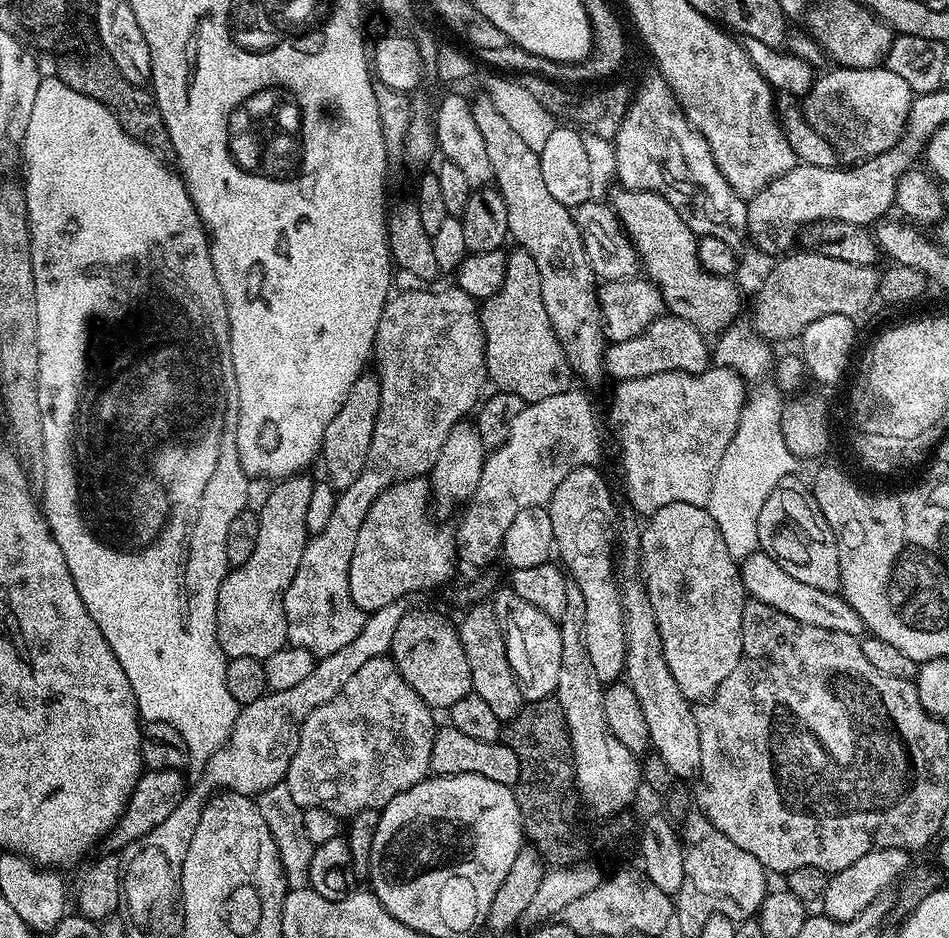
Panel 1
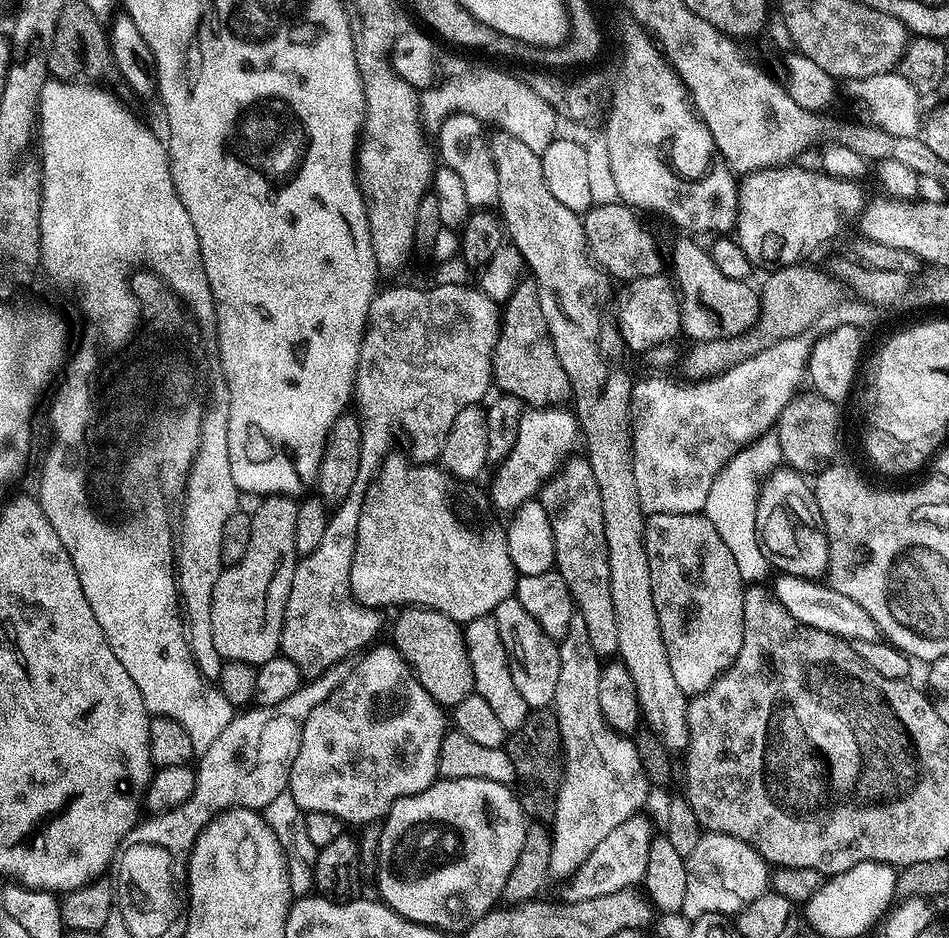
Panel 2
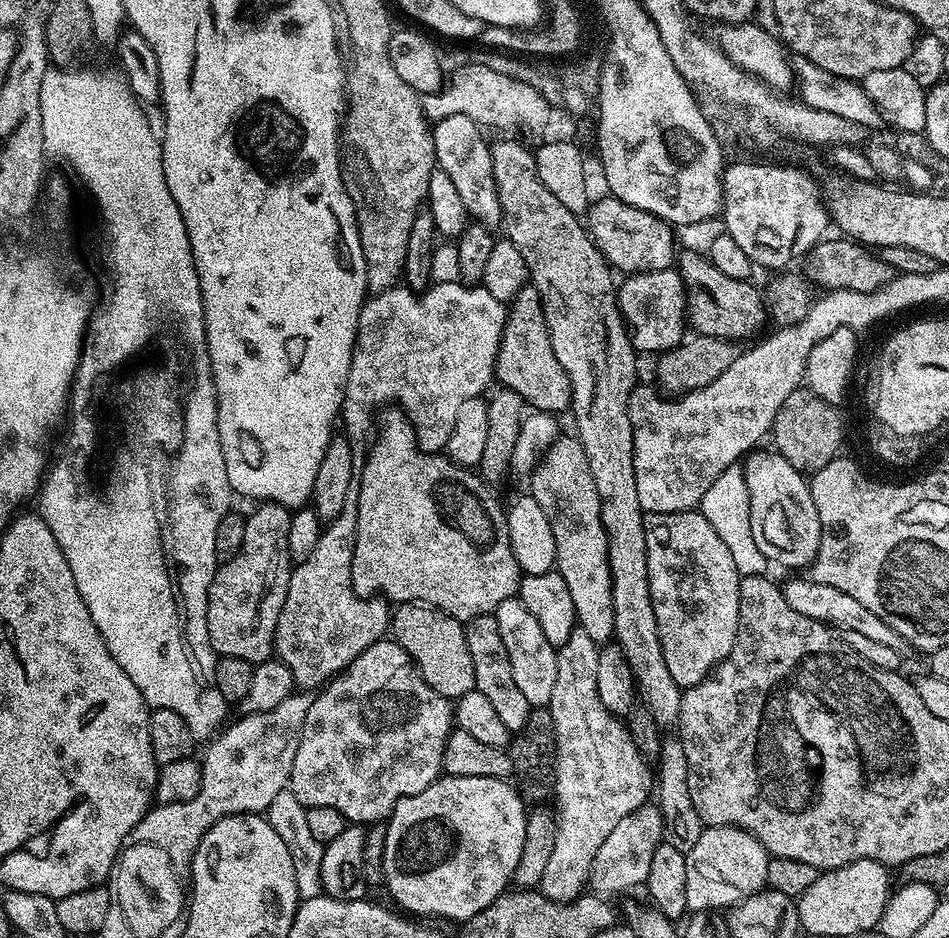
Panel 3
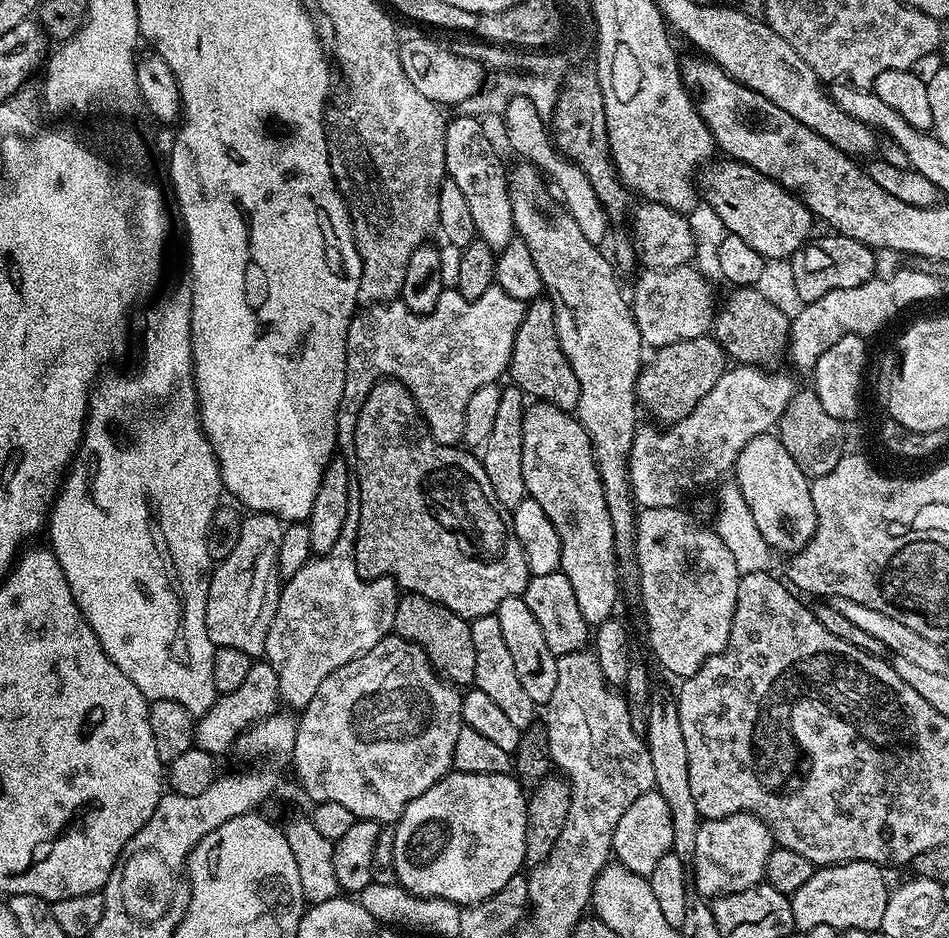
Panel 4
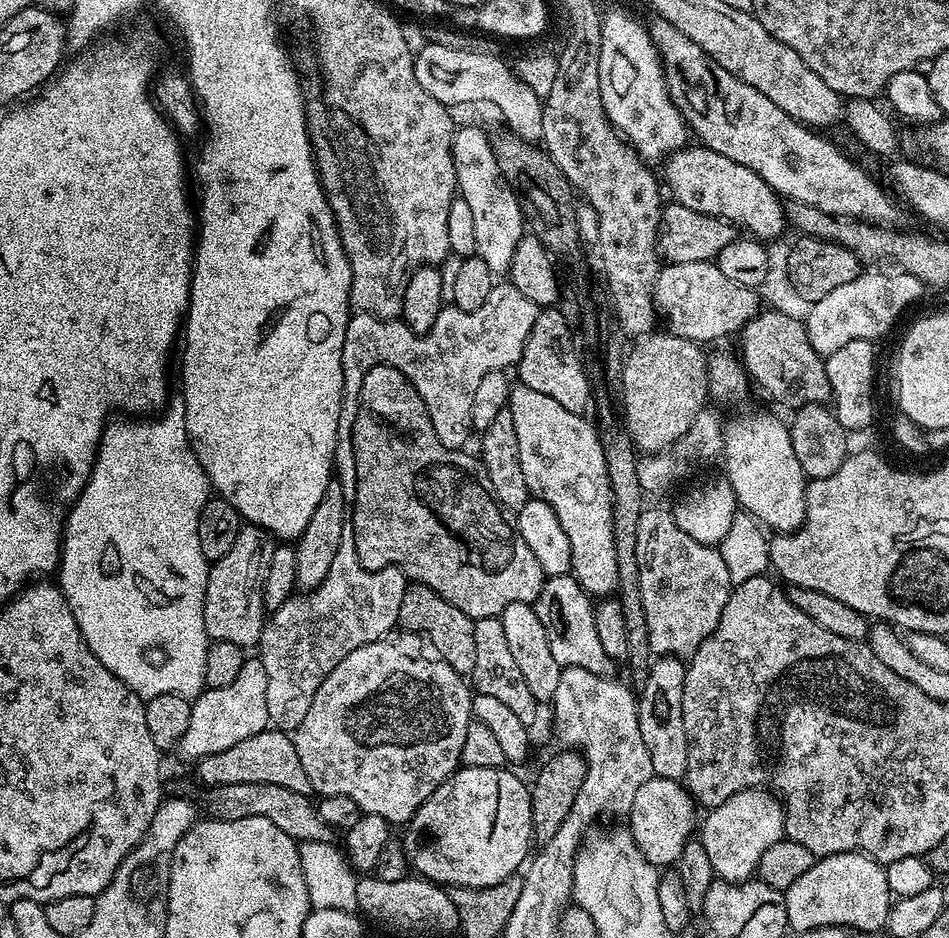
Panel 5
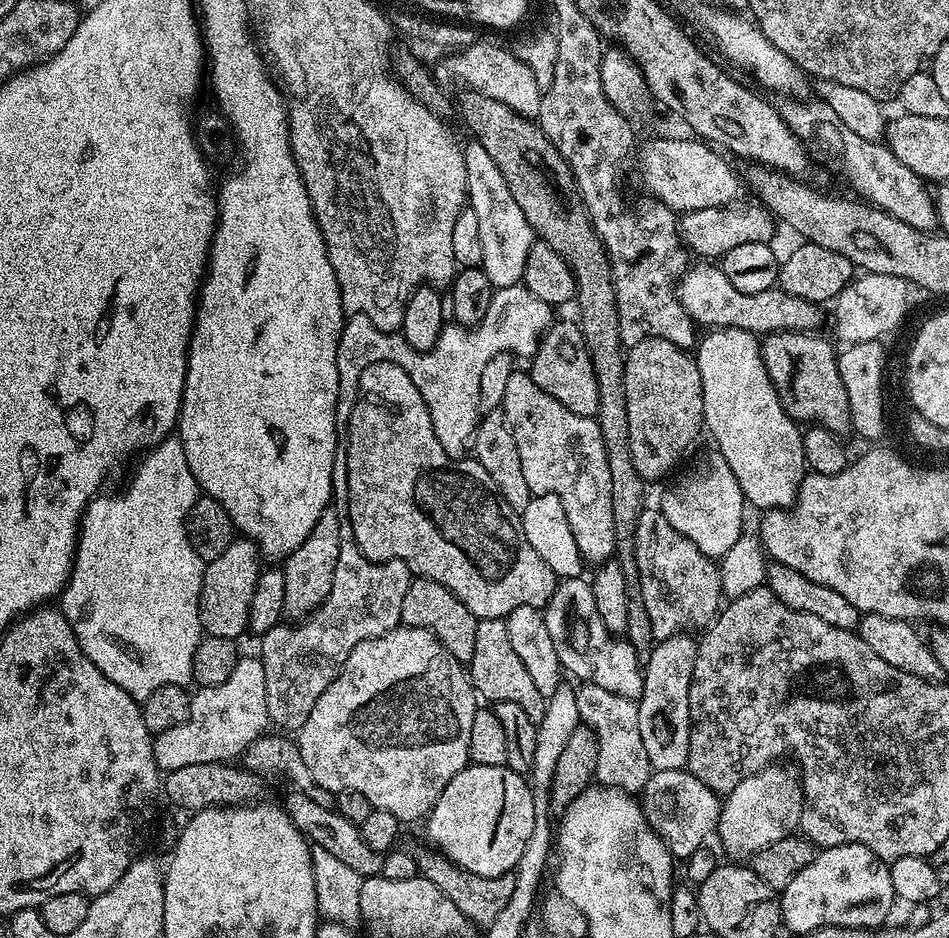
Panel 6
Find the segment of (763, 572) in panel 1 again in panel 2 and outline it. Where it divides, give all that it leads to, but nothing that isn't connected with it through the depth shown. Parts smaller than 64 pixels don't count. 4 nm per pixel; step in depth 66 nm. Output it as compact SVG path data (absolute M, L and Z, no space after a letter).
M780 574L775 578L777 580L770 585L772 596L798 622L814 630L826 630L849 642L877 639L876 623L870 618L870 614L866 614L866 610L862 610L862 606L858 606L856 602L850 602L846 594L838 594L838 590L828 587L827 583L805 580L802 576Z

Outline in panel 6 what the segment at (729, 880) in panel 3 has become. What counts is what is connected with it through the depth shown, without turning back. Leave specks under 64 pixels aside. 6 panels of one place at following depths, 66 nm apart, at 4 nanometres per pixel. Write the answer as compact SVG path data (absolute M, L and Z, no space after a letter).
M777 762L758 774L750 774L750 778L738 782L738 786L723 797L716 832L729 861L747 861L758 850L793 835L799 829L804 789L800 787L799 775L784 766Z

